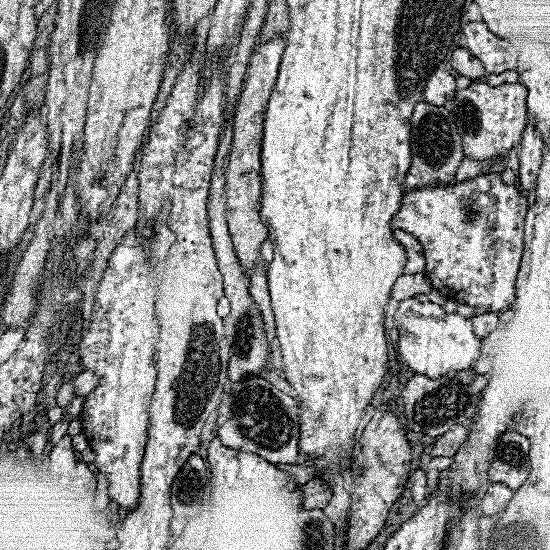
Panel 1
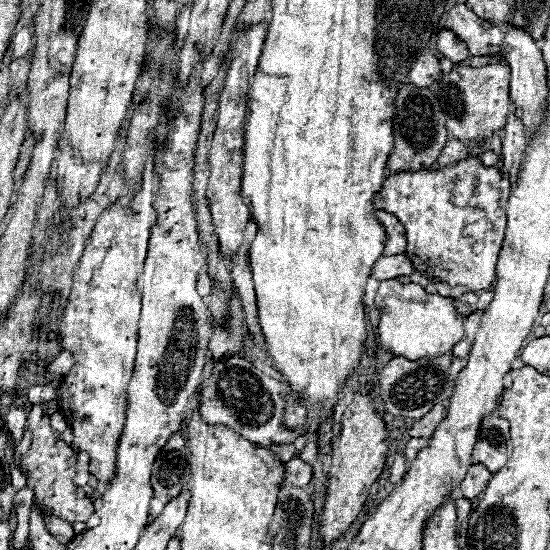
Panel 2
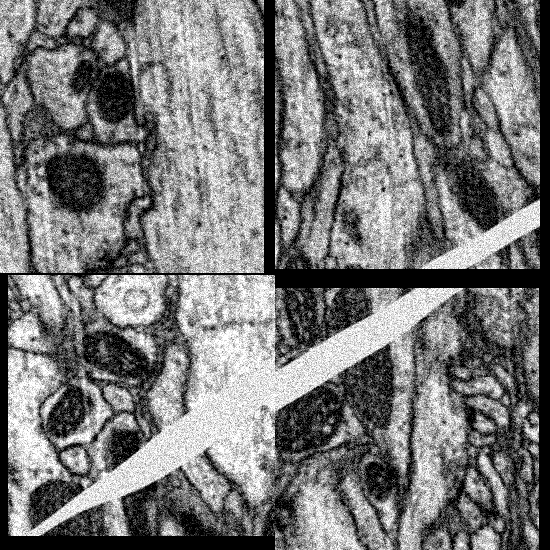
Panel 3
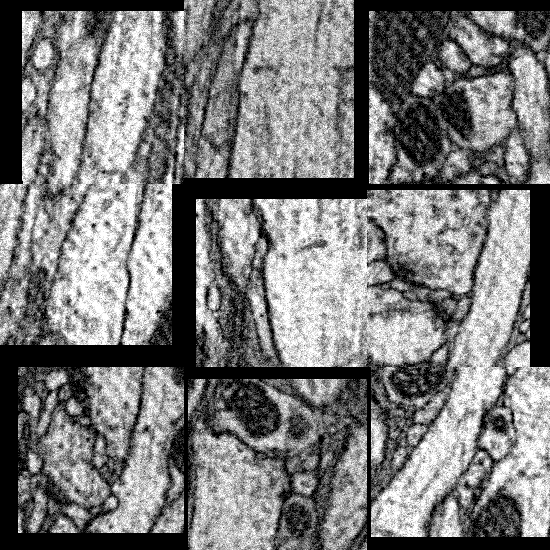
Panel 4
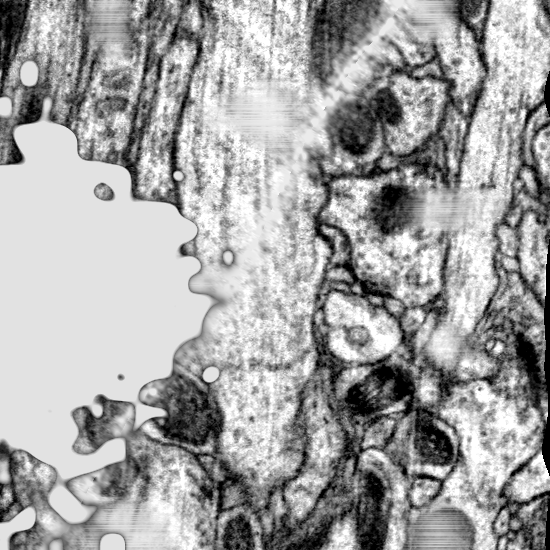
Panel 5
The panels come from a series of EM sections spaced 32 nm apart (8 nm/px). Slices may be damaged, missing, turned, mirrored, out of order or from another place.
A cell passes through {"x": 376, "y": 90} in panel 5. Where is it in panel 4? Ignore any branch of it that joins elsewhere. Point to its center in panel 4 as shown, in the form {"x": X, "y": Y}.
{"x": 479, "y": 111}

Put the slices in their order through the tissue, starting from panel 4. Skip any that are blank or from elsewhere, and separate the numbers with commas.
4, 2, 1, 5, 3

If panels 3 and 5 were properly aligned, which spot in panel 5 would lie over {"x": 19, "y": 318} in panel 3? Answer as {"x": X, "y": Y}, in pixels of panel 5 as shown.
{"x": 477, "y": 350}

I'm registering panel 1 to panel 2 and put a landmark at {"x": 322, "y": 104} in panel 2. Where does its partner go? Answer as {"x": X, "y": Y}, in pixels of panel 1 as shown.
{"x": 339, "y": 124}

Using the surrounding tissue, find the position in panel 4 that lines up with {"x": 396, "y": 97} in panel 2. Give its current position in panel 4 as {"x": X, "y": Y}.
{"x": 398, "y": 107}

